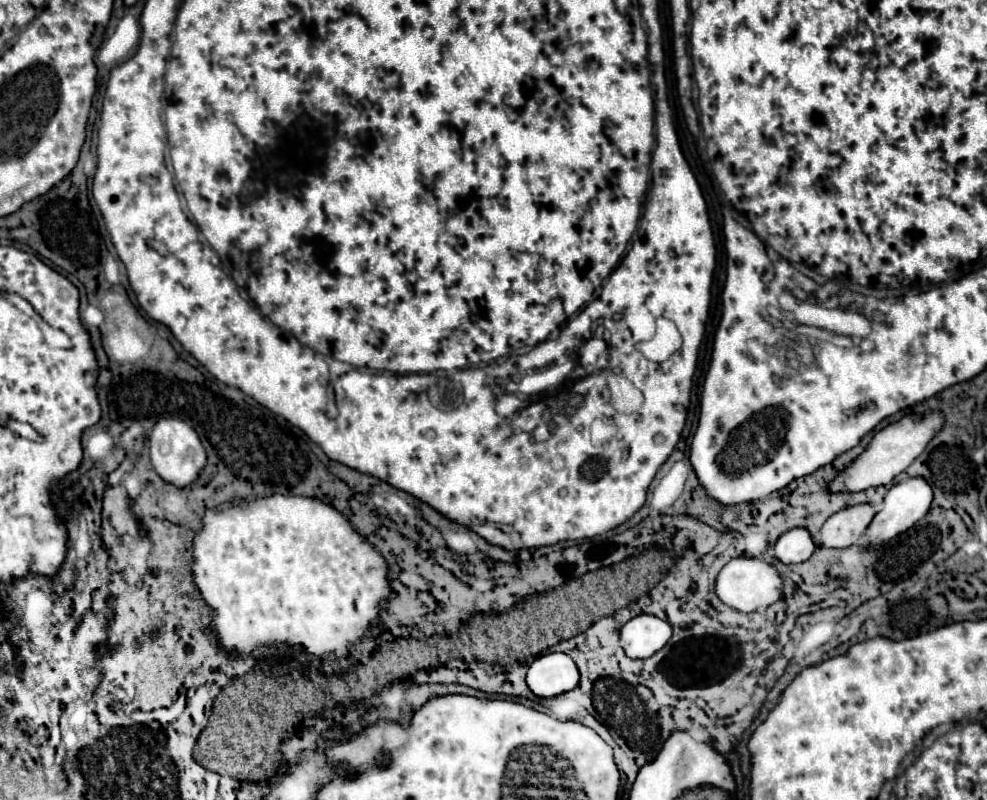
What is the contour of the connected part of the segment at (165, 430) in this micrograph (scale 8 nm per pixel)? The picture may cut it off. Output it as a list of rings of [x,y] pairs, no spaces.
[[[175,417],[159,419],[153,425],[151,437],[149,437],[149,449],[151,449],[151,463],[153,463],[155,471],[165,481],[169,481],[177,487],[185,487],[185,485],[195,483],[195,479],[199,477],[199,473],[207,461],[207,455],[205,455],[205,449],[197,437],[197,431],[189,423],[177,421]]]

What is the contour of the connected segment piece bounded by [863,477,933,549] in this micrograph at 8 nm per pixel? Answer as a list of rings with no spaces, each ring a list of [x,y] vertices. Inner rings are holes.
[[[921,477],[907,479],[907,481],[901,481],[901,483],[893,485],[893,487],[887,491],[881,509],[877,511],[877,515],[873,517],[873,521],[869,523],[869,527],[867,527],[867,531],[865,531],[867,543],[865,543],[863,547],[865,547],[865,549],[877,549],[877,545],[883,545],[885,541],[891,541],[893,537],[905,533],[905,529],[913,527],[913,525],[927,513],[931,501],[933,501],[933,491],[931,491],[931,487],[927,485],[927,481],[921,479]]]

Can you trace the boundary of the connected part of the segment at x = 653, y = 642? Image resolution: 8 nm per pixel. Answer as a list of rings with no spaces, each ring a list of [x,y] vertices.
[[[637,615],[619,631],[623,649],[631,659],[647,659],[671,639],[671,625],[653,615]]]

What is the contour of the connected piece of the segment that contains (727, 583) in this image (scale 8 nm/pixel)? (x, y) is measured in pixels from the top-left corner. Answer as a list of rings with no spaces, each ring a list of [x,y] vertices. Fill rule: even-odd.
[[[737,557],[737,559],[731,559],[719,571],[719,577],[715,583],[715,593],[727,607],[731,607],[739,613],[753,613],[753,611],[761,611],[761,609],[767,609],[769,605],[773,605],[781,597],[781,587],[783,587],[783,581],[781,581],[779,573],[771,565],[767,565],[761,557],[759,559]]]

